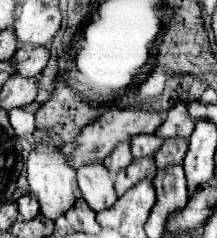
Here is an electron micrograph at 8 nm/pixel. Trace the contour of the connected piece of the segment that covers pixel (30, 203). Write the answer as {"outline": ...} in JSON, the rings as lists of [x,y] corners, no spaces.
{"outline":[[[22,196],[22,198],[18,198],[18,206],[20,206],[20,220],[32,220],[40,212],[36,196],[32,196],[32,198],[30,196]]]}

